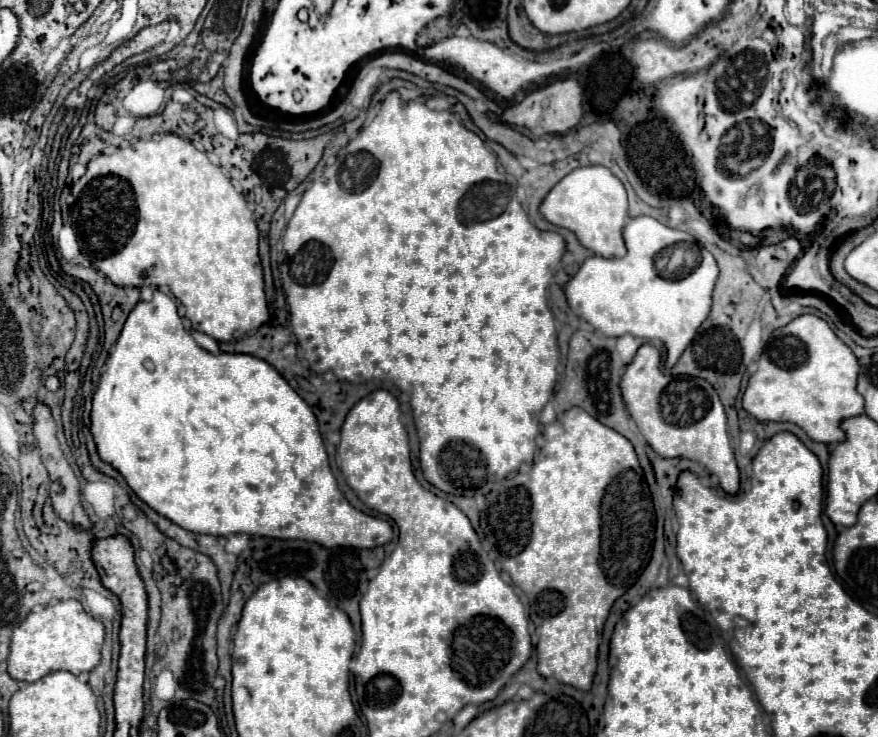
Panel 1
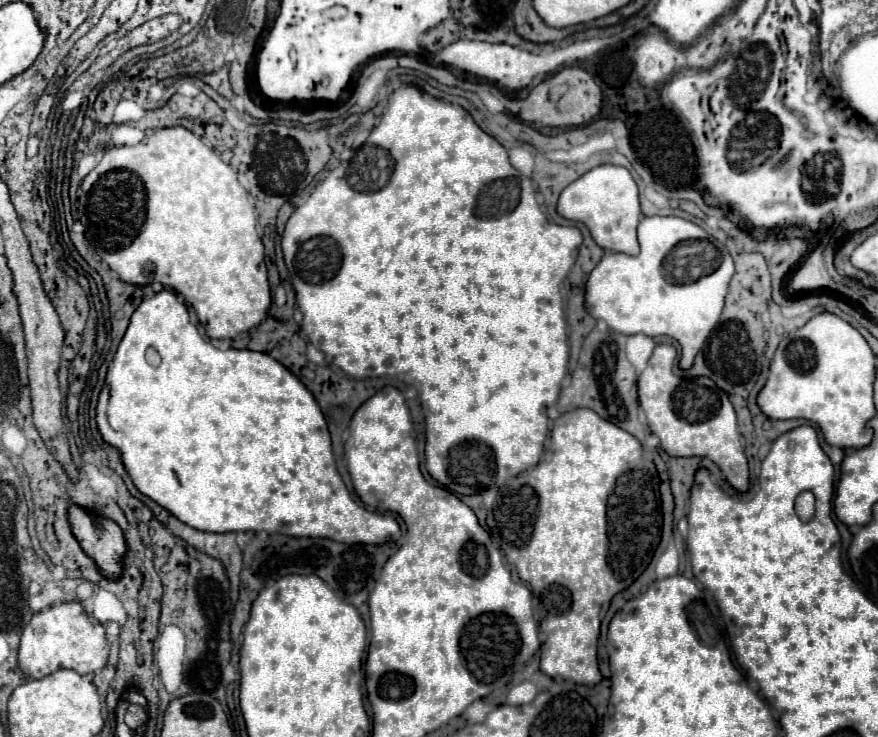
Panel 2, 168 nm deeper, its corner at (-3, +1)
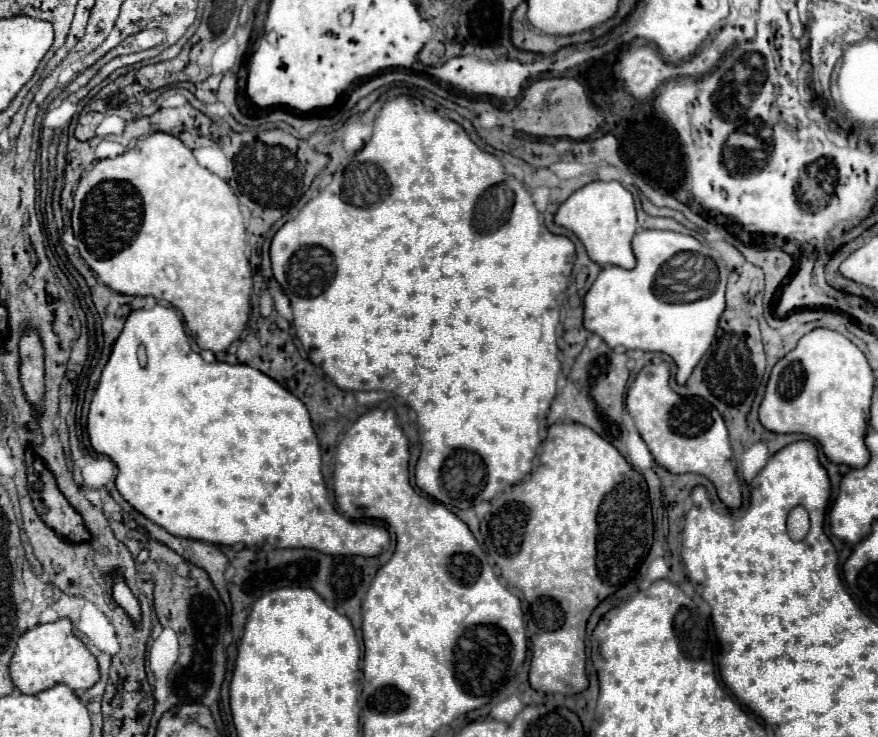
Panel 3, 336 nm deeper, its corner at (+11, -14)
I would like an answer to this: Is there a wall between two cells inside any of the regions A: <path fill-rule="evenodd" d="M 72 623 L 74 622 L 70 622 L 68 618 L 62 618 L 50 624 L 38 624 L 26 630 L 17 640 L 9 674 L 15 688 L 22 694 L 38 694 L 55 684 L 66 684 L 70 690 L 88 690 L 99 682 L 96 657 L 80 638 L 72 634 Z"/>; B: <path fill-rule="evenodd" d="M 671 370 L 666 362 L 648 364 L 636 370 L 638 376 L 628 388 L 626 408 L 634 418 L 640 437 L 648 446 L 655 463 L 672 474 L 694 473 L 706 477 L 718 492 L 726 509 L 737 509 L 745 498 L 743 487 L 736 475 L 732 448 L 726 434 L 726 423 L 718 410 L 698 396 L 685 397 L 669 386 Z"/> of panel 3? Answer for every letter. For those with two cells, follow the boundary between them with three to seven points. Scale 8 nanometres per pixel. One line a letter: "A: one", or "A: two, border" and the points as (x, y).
A: one
B: one

